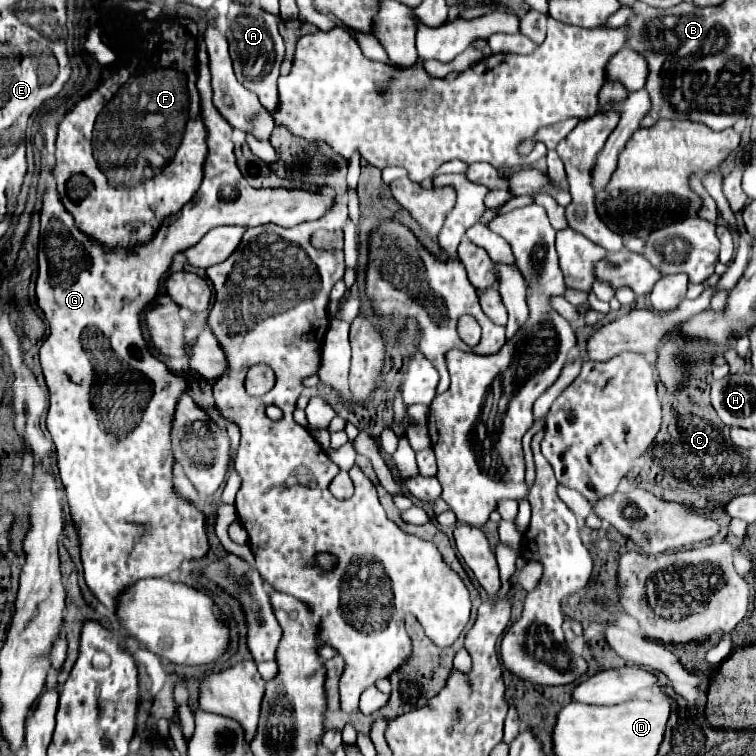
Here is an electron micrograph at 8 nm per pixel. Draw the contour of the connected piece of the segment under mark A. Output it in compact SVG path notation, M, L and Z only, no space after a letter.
M231 2L227 22L229 22L229 30L227 30L229 52L231 52L231 58L233 58L233 64L235 64L237 80L247 90L255 92L263 106L275 106L277 104L279 66L281 66L281 60L283 60L283 52L285 52L283 38L277 30L277 26L281 22L281 16L279 14L269 14L269 12L261 10L259 6Z

